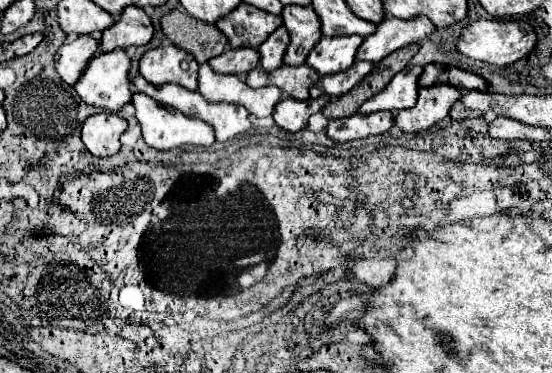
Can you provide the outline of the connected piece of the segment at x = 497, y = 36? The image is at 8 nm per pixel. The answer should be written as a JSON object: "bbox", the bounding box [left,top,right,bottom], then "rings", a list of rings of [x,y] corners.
{"bbox":[458,19,536,65],"rings":[[[478,19],[476,23],[468,25],[460,39],[458,39],[458,51],[470,59],[486,61],[490,65],[512,65],[520,61],[524,55],[528,55],[536,45],[536,33],[534,29],[524,21],[504,21],[504,19]]]}

